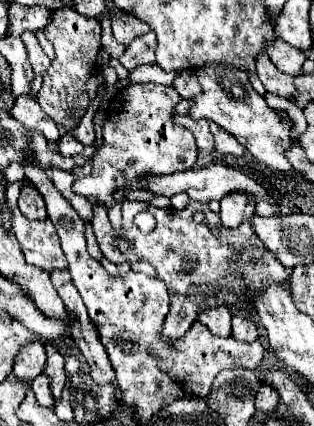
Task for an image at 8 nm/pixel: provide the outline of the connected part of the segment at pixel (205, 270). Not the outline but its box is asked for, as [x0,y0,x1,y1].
[92,200,288,340]

